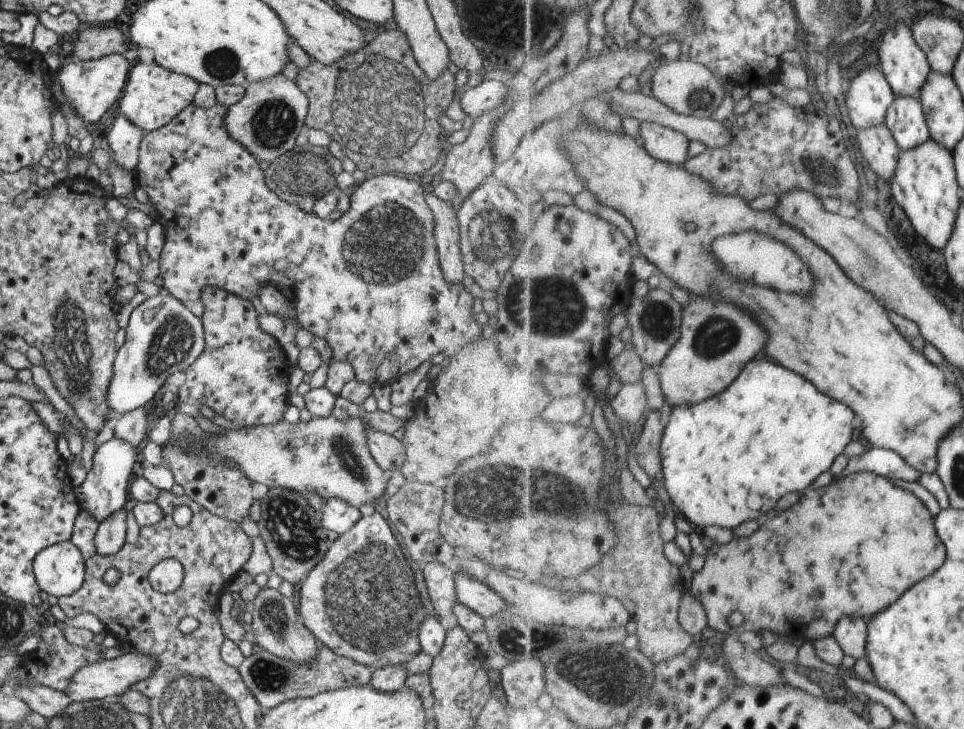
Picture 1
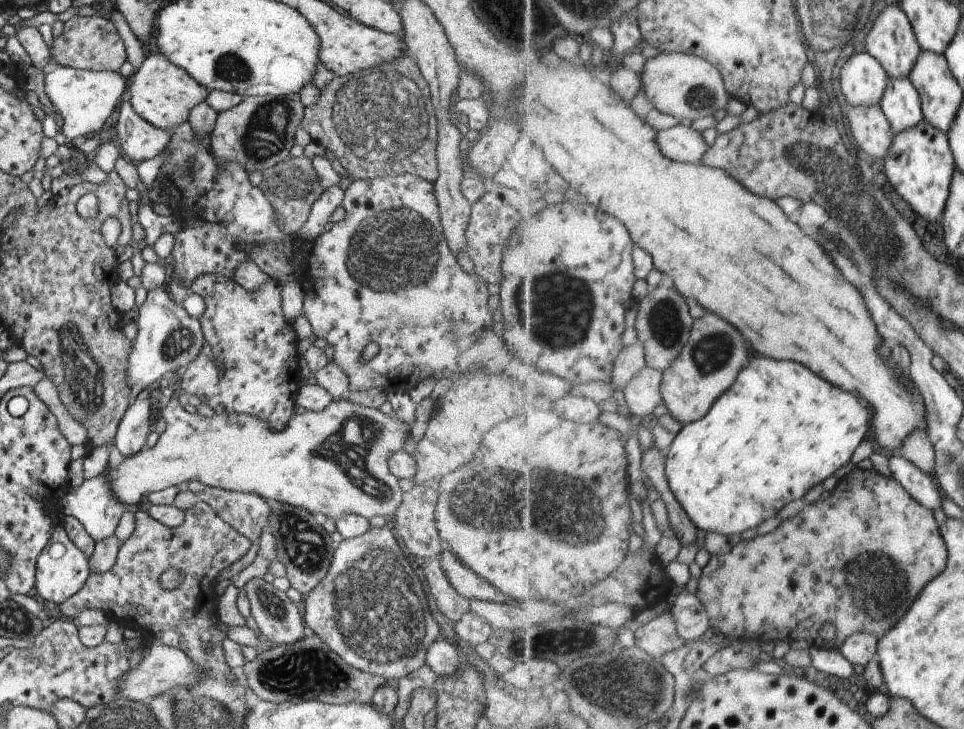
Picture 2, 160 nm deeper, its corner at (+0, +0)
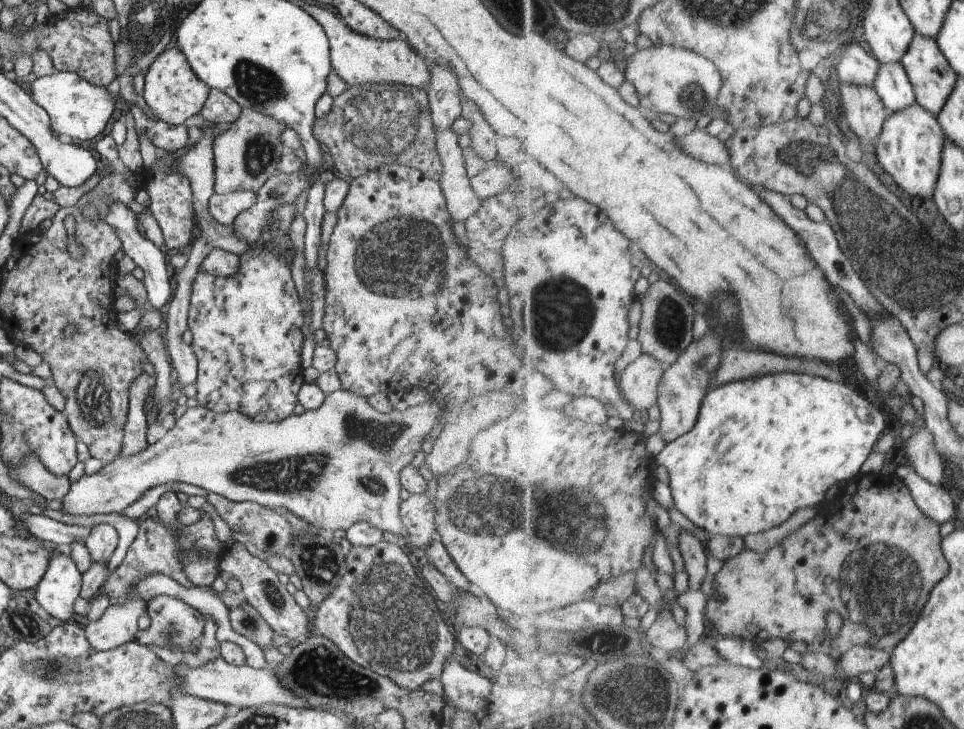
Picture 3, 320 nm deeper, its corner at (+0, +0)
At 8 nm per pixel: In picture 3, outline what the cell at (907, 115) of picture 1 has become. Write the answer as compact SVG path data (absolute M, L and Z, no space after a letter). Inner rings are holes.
M901 61L880 63L873 87L889 112L902 111L916 103L914 86Z

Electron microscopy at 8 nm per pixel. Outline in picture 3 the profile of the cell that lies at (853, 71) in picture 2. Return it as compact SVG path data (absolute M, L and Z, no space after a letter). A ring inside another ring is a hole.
M853 41L840 56L836 82L873 87L880 63L863 41Z

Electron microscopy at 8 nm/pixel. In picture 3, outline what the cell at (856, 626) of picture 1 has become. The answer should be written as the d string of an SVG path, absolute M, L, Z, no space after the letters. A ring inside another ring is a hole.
M865 645L850 648L839 659L839 666L847 679L856 681L856 676L861 676L863 672L878 674L889 662L891 662L891 652Z

